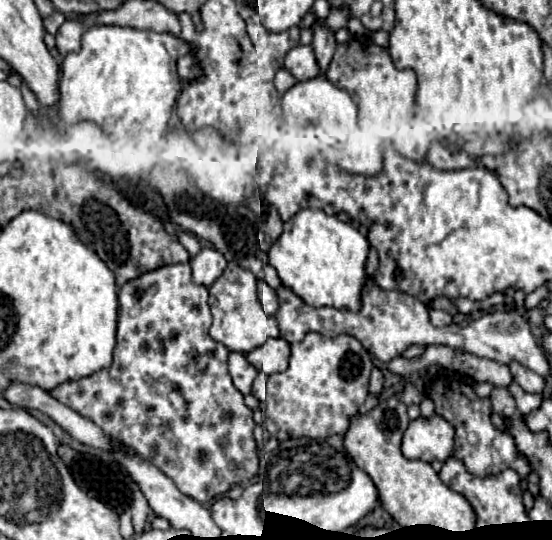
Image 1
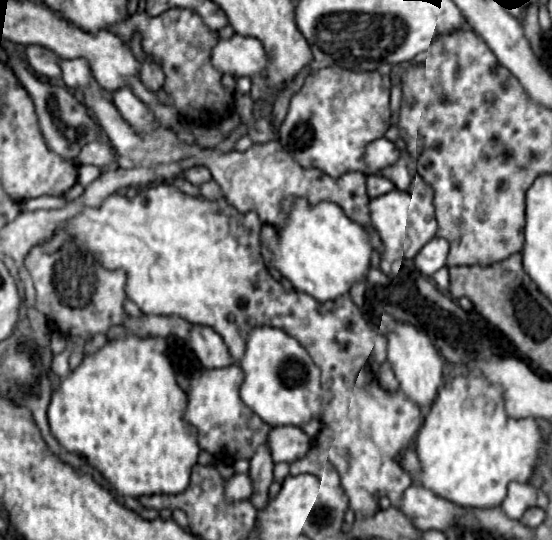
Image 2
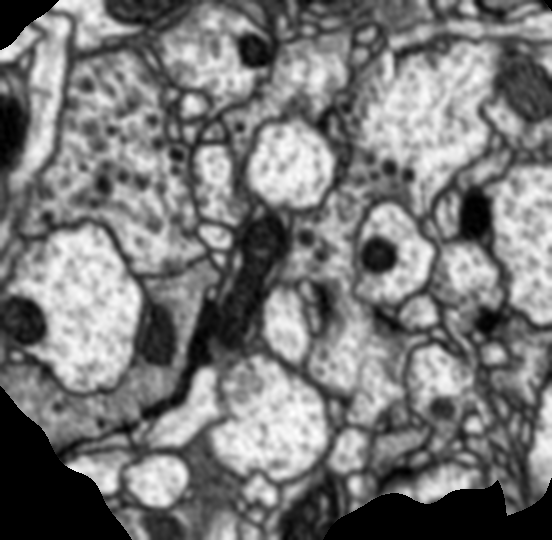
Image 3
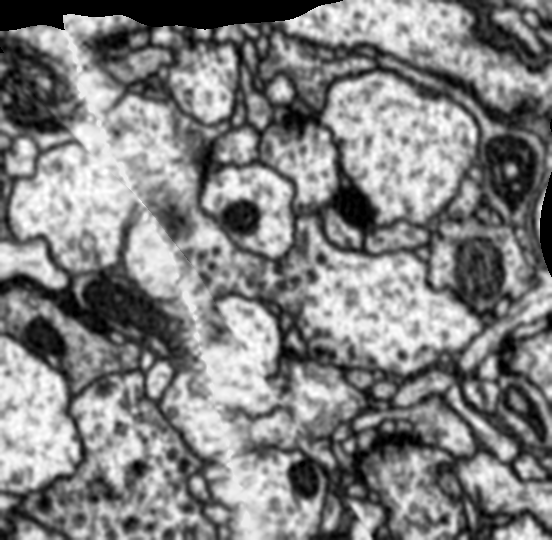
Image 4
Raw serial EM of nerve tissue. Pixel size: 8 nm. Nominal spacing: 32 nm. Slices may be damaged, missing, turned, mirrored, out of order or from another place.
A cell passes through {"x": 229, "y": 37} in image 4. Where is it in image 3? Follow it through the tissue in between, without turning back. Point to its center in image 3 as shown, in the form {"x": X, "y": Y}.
{"x": 498, "y": 435}

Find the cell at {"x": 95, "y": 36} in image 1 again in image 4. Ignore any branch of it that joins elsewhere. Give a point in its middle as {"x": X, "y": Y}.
{"x": 79, "y": 201}

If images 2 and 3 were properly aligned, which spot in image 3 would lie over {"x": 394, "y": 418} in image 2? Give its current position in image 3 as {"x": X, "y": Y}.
{"x": 330, "y": 359}

